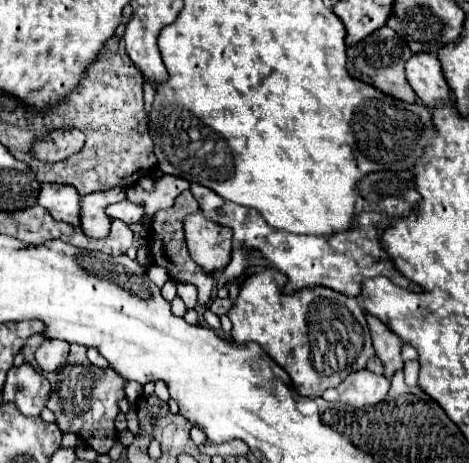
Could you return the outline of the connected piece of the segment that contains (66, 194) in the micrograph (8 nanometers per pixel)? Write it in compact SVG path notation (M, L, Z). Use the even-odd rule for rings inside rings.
M43 183L39 193L39 205L45 207L55 221L79 225L79 201L81 195L71 185Z

